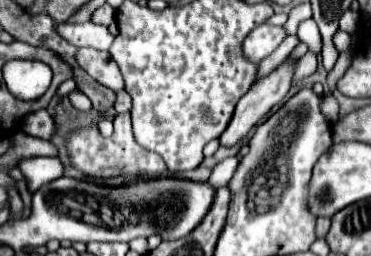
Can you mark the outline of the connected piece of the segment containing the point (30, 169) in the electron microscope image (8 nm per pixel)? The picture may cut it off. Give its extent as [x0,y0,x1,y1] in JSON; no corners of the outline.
[19,158,63,194]

